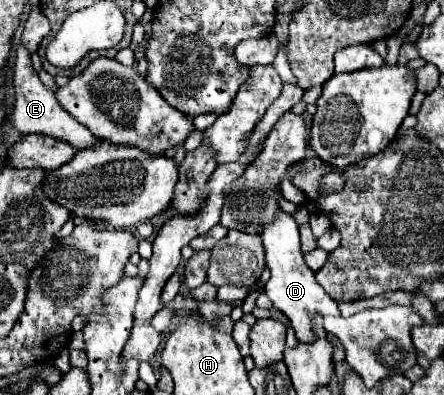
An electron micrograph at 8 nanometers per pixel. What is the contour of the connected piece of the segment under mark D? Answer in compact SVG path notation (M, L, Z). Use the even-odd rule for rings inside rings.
M279 209L273 221L263 227L261 241L265 247L265 261L271 271L271 279L265 285L267 297L281 313L289 317L299 341L313 341L313 333L309 333L309 317L313 313L339 315L339 309L337 303L325 293L325 289L315 281L315 273L303 261L303 253L299 249L299 229L295 219Z

